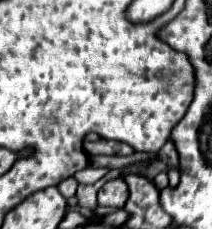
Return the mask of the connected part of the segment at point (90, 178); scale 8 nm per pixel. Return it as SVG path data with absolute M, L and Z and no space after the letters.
M88 166L88 168L84 168L80 174L76 174L74 178L78 180L78 184L94 184L94 182L100 180L106 172L108 172L106 168L92 168L92 166Z

